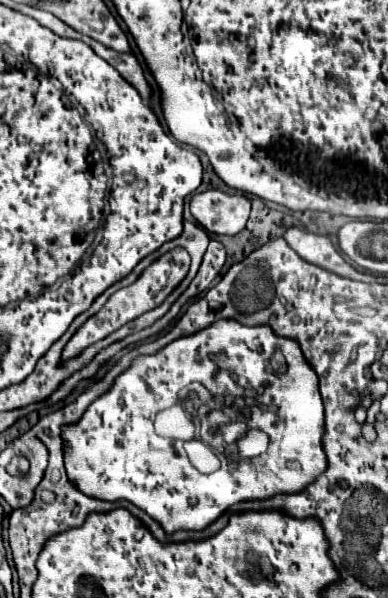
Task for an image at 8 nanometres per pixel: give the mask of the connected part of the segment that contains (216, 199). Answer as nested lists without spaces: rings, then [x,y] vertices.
[[[221,190],[199,192],[191,198],[191,214],[213,234],[239,234],[247,224],[249,210],[251,204],[245,196],[225,194]]]

